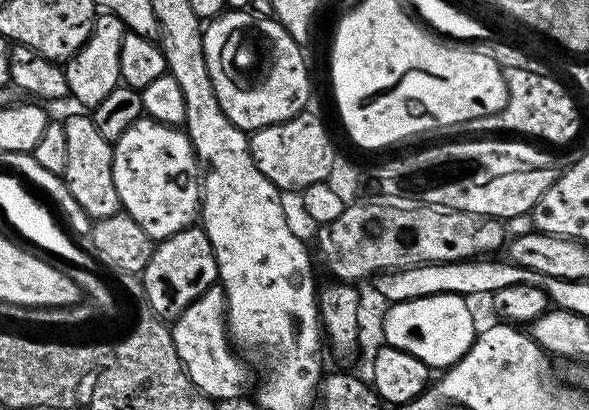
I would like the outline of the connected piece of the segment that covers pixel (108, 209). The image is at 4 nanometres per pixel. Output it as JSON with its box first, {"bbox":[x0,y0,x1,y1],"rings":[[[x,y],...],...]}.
{"bbox":[62,116,121,221],"rings":[[[71,116],[62,121],[65,130],[69,163],[63,171],[63,181],[69,186],[69,194],[77,198],[81,210],[90,216],[92,221],[109,218],[121,211],[117,186],[113,186],[113,158],[115,149],[112,141],[107,140],[97,130],[94,119],[87,116]]]}

